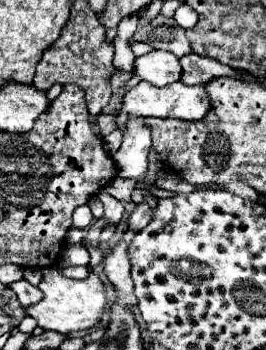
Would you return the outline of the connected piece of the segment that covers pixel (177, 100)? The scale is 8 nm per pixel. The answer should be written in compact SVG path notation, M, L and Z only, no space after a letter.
M139 82L135 88L131 88L125 96L123 96L123 110L117 116L118 129L125 133L125 120L133 118L133 116L143 116L143 118L179 118L179 120L187 120L187 122L195 122L195 120L203 120L203 116L211 110L211 100L209 94L205 90L205 86L187 86L183 82L175 82L169 86L153 86L147 82Z

